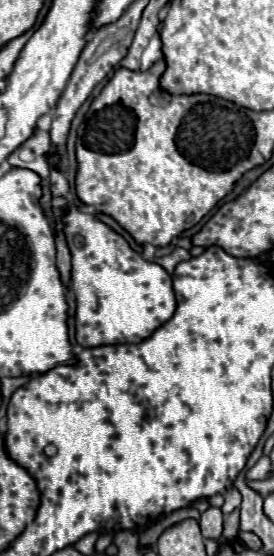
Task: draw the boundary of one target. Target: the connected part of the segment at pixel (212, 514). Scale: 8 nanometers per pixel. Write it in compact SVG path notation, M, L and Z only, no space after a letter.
M210 507L202 513L200 517L200 529L202 529L202 535L206 539L220 539L222 537L222 529L224 529L224 515L220 509L216 507Z

